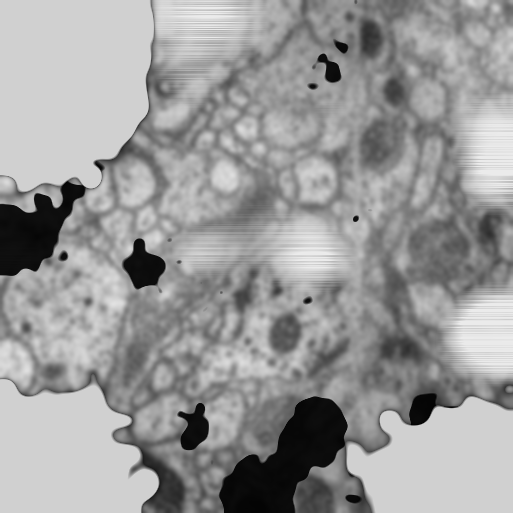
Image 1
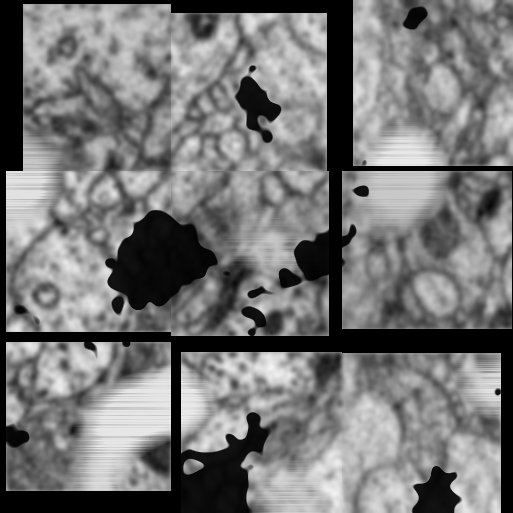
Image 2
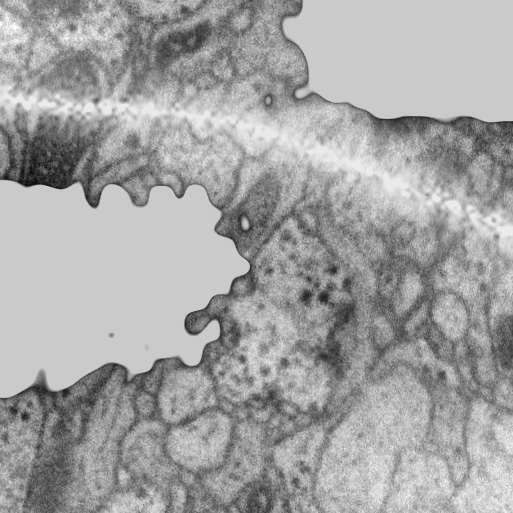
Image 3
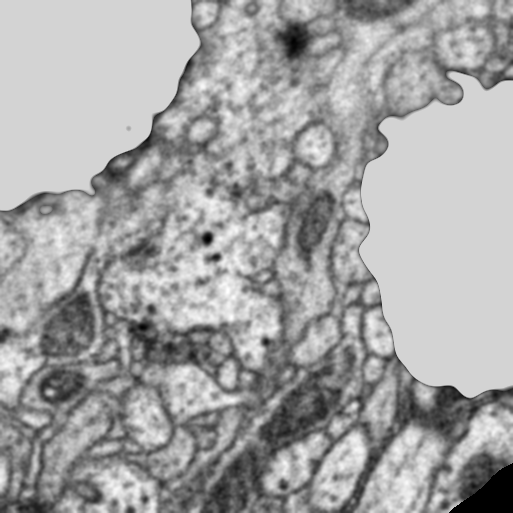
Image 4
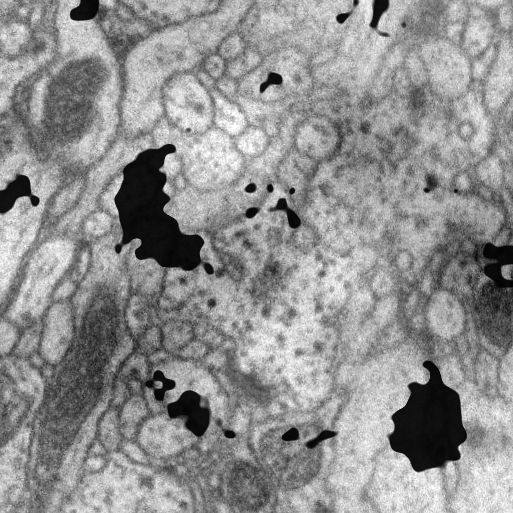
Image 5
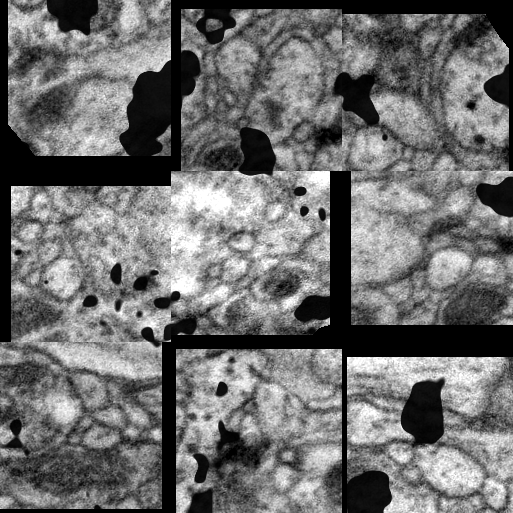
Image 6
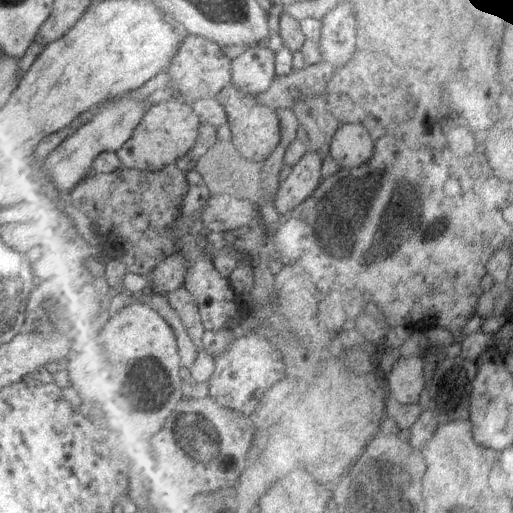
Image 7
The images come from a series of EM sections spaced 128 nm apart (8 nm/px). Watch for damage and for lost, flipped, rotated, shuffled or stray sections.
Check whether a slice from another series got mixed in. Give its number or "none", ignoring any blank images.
none

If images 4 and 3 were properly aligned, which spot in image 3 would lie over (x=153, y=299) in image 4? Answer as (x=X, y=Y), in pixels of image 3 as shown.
(x=284, y=368)

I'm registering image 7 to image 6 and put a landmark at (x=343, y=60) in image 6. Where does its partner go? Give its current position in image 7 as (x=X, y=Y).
(x=166, y=36)

